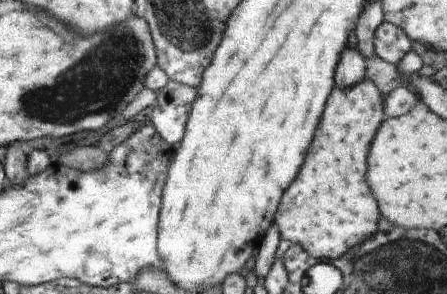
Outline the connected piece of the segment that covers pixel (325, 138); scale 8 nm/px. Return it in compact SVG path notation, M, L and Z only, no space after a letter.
M368 78L351 88L334 87L333 90L330 105L325 105L326 117L322 117L322 125L318 125L318 137L314 137L314 149L310 149L310 157L306 157L306 169L302 169L302 177L294 181L294 189L290 189L286 197L281 197L282 209L277 209L278 221L275 221L281 239L301 245L309 256L318 261L328 262L340 259L350 248L368 240L378 231L381 209L378 209L376 198L367 184L367 155L370 143L386 118L384 94Z

